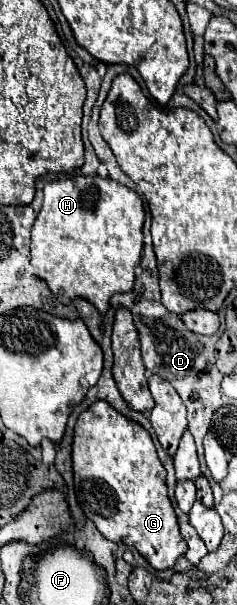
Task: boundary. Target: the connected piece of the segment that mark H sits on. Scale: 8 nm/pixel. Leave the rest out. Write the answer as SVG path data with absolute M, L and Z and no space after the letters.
M74 176L52 180L44 186L44 202L32 226L30 242L30 264L36 276L44 278L52 294L68 302L76 296L92 302L100 314L106 314L108 300L114 292L130 292L134 286L134 272L142 256L142 226L144 226L144 204L140 196L128 186L100 176Z

